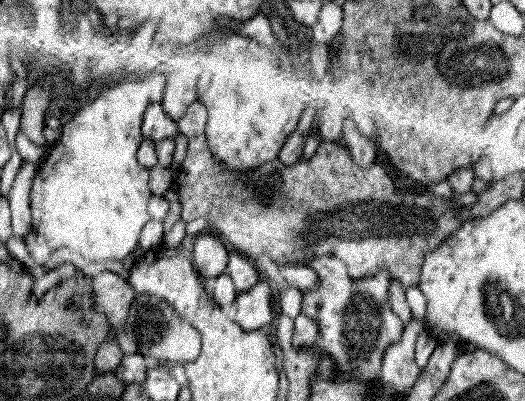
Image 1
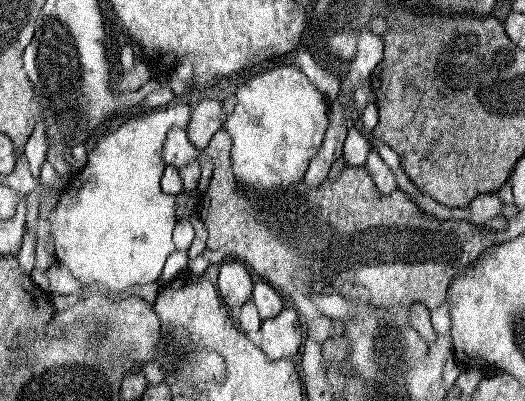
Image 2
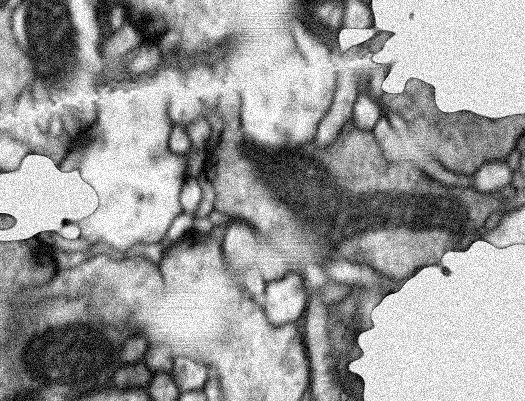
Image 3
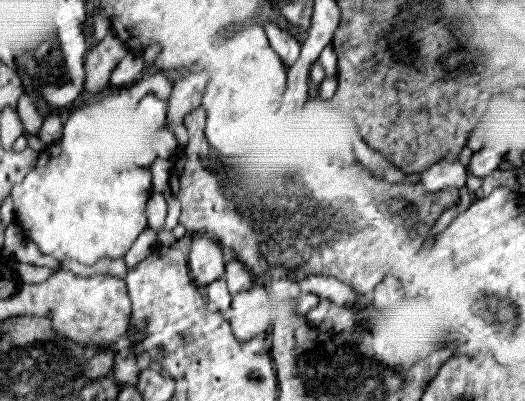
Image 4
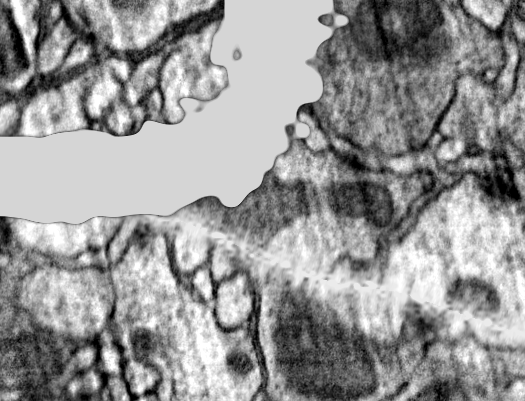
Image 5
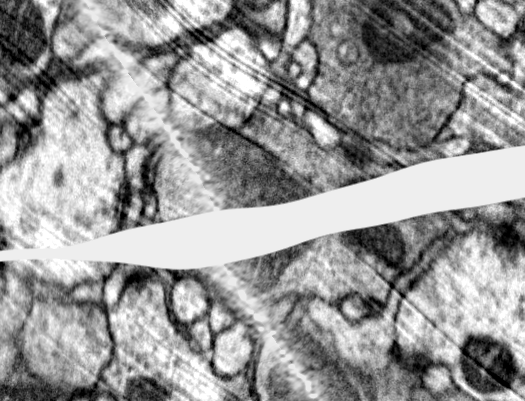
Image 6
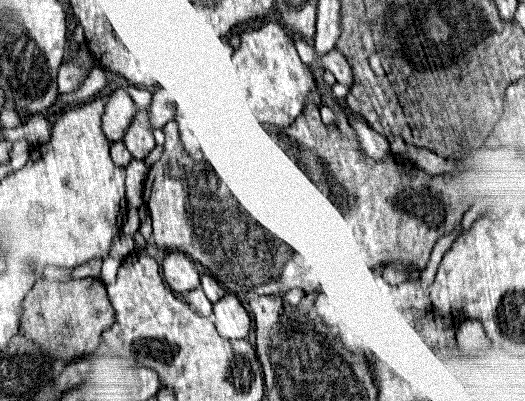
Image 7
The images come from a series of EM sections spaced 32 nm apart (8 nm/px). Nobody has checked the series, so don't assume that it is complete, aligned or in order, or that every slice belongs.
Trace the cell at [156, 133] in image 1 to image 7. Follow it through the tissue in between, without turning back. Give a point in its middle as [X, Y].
[121, 106]

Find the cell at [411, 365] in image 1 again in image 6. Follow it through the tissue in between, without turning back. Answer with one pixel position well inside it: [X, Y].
[366, 346]

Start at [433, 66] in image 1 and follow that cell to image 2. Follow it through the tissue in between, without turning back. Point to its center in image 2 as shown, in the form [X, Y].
[447, 92]

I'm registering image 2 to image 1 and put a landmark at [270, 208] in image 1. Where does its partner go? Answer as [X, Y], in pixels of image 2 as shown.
[294, 234]

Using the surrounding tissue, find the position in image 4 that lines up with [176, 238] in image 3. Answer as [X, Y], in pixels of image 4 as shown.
[141, 253]

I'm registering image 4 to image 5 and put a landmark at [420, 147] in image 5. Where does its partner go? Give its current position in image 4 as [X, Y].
[449, 161]

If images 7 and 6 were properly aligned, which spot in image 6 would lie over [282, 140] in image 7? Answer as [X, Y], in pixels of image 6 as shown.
[231, 138]

